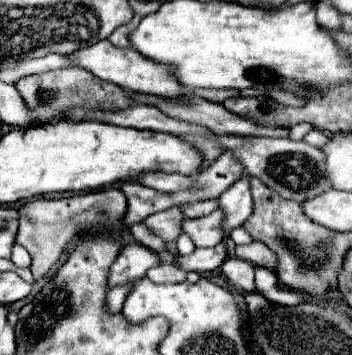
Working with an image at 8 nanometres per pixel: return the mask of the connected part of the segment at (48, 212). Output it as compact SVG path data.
M108 188L60 200L32 200L20 208L20 214L22 216L16 242L30 252L32 274L34 278L40 278L52 268L52 264L60 258L64 246L76 234L94 232L94 228L104 228L106 222L110 228L122 230L122 216L126 214L126 196L120 188Z

